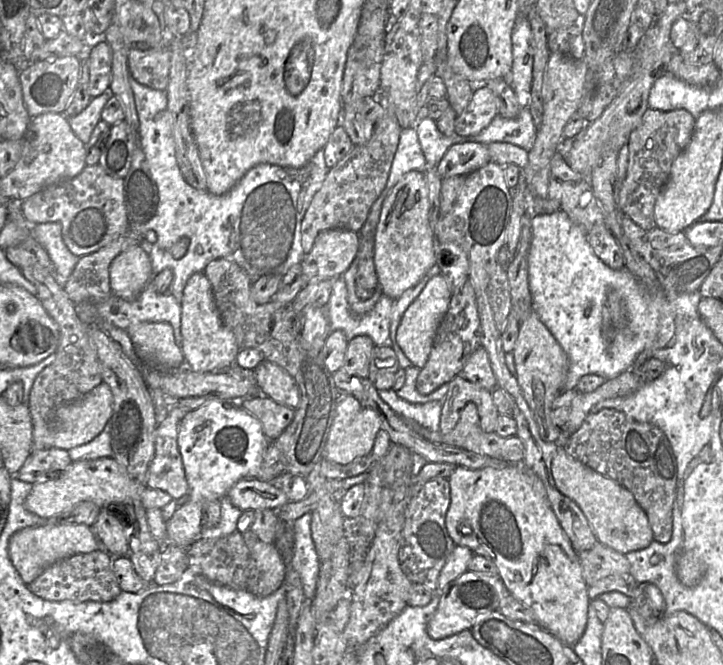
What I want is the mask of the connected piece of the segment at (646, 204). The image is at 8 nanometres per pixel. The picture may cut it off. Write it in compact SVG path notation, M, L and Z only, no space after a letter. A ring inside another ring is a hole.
M648 108L640 124L631 132L626 178L619 183L618 203L623 212L645 230L656 227L654 207L665 186L674 160L687 147L695 128L695 118L686 110L660 111Z

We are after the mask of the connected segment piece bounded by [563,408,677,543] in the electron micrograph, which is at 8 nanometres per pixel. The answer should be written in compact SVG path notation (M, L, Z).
M605 408L597 413L590 413L580 428L568 437L563 447L573 458L599 474L615 480L630 491L647 516L653 539L661 543L666 543L670 540L677 466L671 444L659 427L650 423L637 422L623 412Z

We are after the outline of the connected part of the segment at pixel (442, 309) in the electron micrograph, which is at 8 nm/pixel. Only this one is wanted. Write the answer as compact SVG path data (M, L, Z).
M442 274L433 276L422 292L405 311L399 324L396 341L414 367L422 369L431 352L437 329L450 303L451 292Z

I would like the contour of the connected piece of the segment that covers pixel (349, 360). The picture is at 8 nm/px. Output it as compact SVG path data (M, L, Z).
M357 336L348 343L344 364L340 370L349 376L367 378L372 350L376 345L369 336Z

